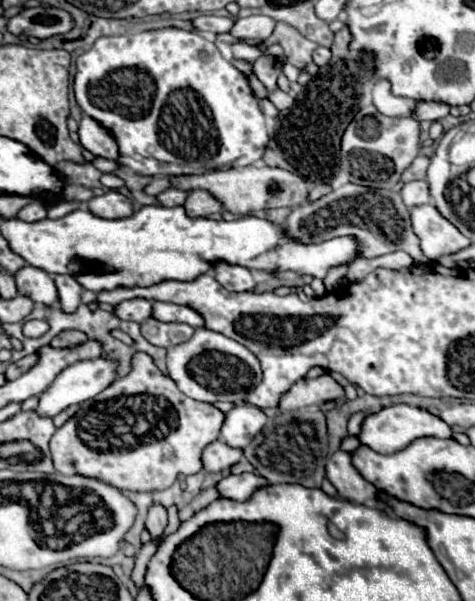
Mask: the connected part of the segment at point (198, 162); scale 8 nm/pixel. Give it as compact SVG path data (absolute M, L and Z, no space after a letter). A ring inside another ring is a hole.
M177 27L151 29L141 33L139 53L139 49L133 47L133 37L135 35L97 39L89 51L77 57L75 75L79 107L117 141L117 163L121 167L139 175L173 177L245 167L263 157L269 135L259 99L253 95L247 77L219 53L213 41ZM203 49L211 55L205 63L199 59L199 51Z

